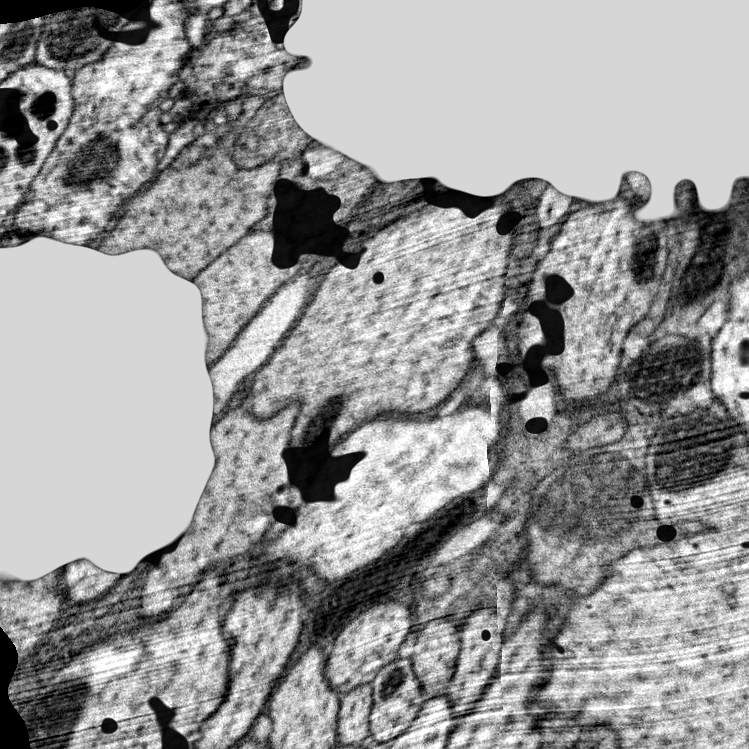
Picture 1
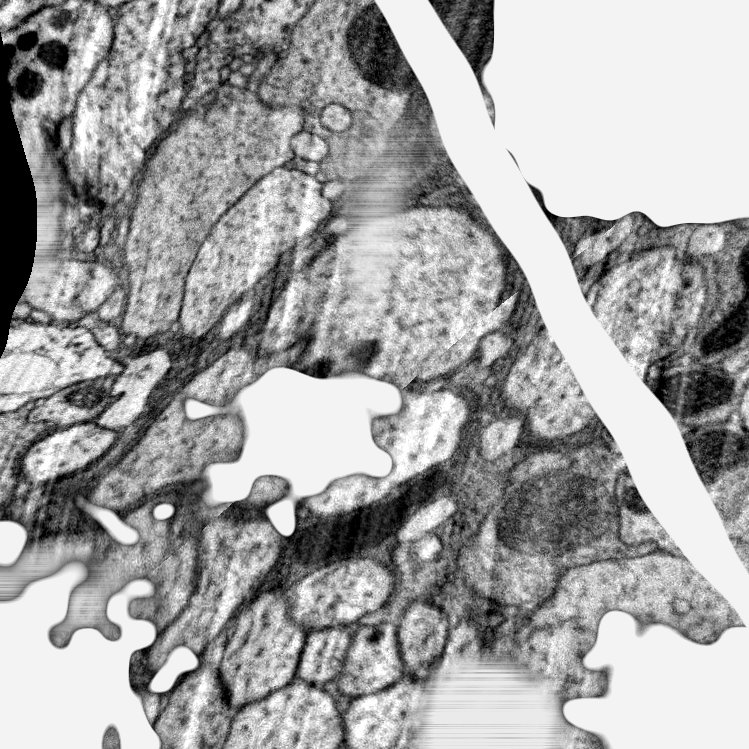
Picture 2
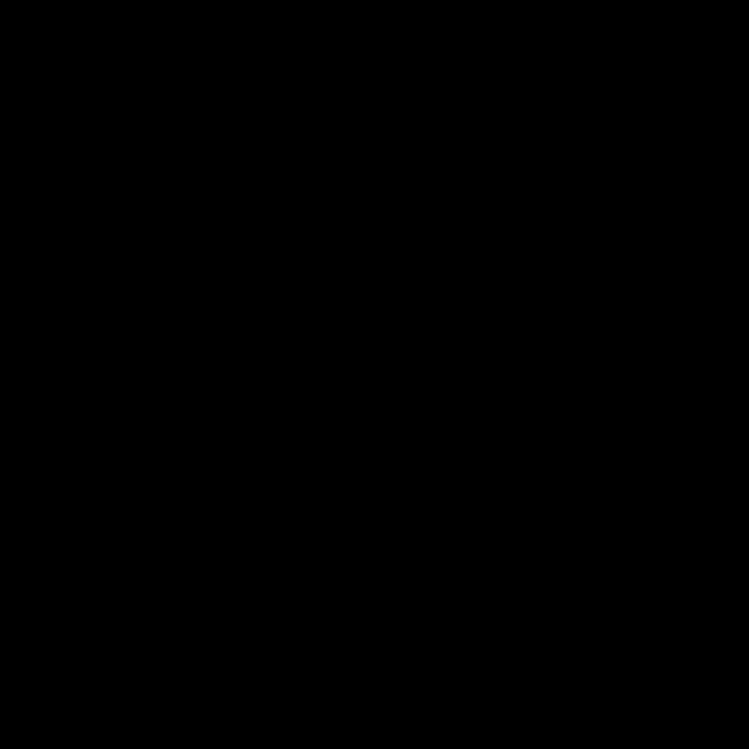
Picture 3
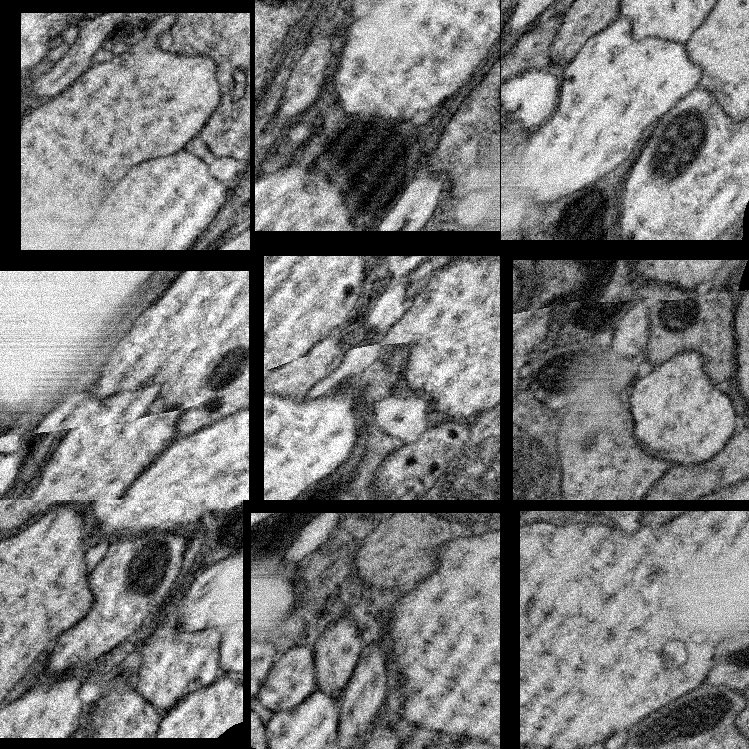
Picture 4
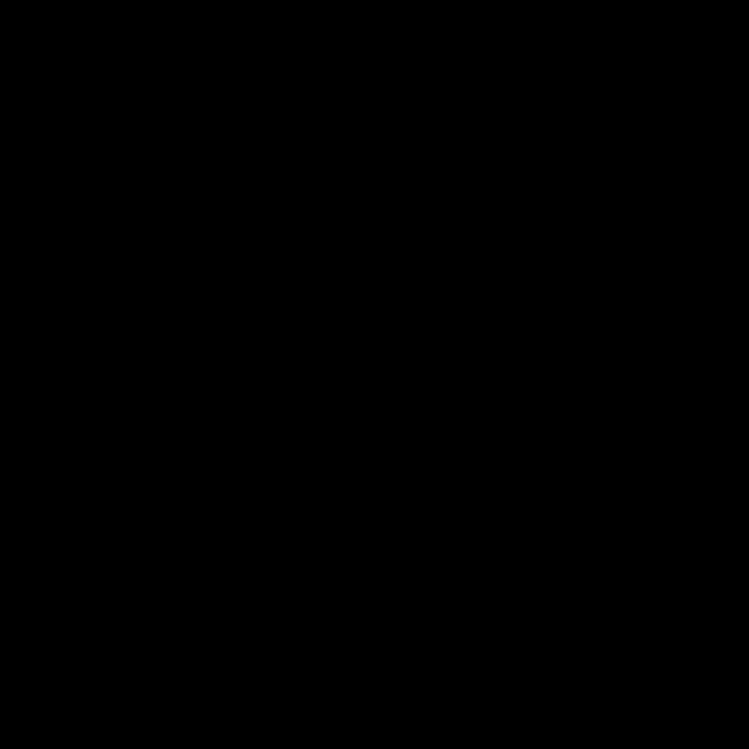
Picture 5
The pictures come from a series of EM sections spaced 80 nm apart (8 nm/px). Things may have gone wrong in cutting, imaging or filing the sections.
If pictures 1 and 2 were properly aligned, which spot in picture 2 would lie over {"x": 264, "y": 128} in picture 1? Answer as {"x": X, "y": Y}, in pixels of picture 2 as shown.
{"x": 281, "y": 82}

